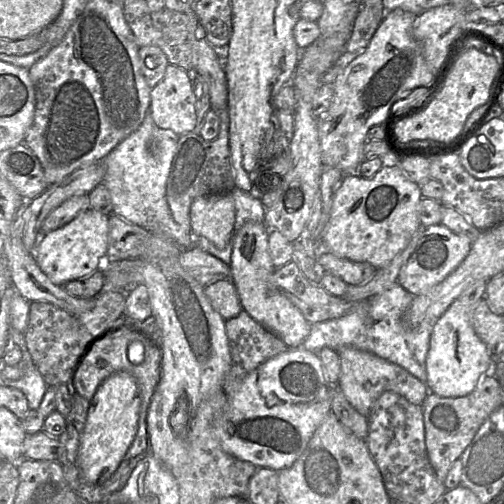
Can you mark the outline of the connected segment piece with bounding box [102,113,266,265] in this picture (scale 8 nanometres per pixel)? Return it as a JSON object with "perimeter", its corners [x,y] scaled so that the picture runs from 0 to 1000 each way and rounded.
{"perimeter":[[[294,224],[278,252],[206,313],[202,325],[208,343],[202,365],[218,381],[222,425],[290,454],[304,466],[335,472],[359,492],[393,488],[399,496],[454,526],[472,458],[490,440],[524,442],[526,415],[514,393],[496,381],[466,375],[460,381],[466,442],[444,492],[435,494],[413,474],[385,470],[381,460],[367,460],[343,435],[329,397],[329,361],[349,304],[351,280],[353,270],[347,264],[315,254],[300,226]]]}

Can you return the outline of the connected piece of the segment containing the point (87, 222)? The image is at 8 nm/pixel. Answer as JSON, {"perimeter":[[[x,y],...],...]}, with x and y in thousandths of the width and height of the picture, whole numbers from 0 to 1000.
{"perimeter":[[[173,415],[121,452],[83,464],[67,496],[67,510],[79,534],[107,563],[125,567],[200,534],[212,516],[216,431],[218,425]]]}

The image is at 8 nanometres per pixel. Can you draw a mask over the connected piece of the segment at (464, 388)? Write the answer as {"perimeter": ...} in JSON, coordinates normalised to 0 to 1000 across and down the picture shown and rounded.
{"perimeter":[[[944,558],[931,567],[863,639],[845,710],[845,764],[873,788],[917,788],[933,782],[958,746],[976,734],[964,683],[942,661],[935,625],[954,595],[962,595],[968,558]]]}

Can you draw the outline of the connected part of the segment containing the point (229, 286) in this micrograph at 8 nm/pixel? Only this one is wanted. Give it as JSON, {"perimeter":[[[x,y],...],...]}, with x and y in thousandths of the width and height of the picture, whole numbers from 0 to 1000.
{"perimeter":[[[437,556],[405,569],[423,613],[446,635],[468,629],[480,615],[480,607],[458,556]]]}

